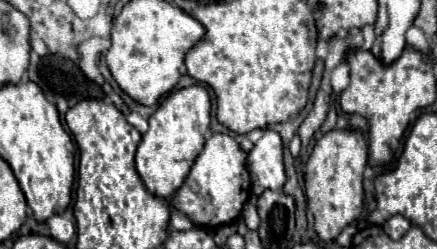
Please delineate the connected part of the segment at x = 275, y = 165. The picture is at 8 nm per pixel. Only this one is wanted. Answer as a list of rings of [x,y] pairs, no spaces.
[[[264,130],[264,136],[248,154],[248,174],[256,196],[264,190],[282,190],[286,174],[282,162],[282,140],[278,132]]]

